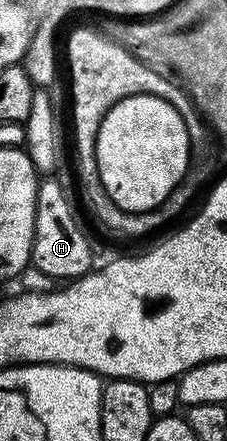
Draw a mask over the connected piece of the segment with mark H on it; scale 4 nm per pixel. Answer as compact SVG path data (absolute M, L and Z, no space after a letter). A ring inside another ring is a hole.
M54 178L43 179L36 191L35 240L31 263L59 280L75 280L91 271L94 264L92 250L85 234L76 226L65 192L58 181L50 179Z

